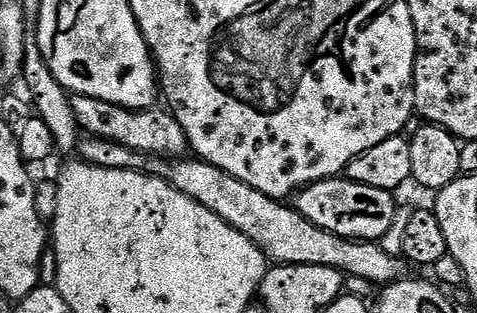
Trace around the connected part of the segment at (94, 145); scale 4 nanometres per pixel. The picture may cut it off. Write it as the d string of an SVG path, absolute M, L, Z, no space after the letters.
M100 137L82 142L81 157L102 169L132 169L151 177L160 177L177 191L189 195L193 203L201 203L201 207L213 211L213 215L229 223L229 227L241 231L241 235L249 238L263 252L268 262L275 265L333 267L348 278L356 277L359 281L368 281L371 285L379 285L378 287L386 287L404 276L403 258L385 255L382 244L350 241L341 235L321 231L321 227L309 223L309 219L302 217L290 204L275 201L269 195L261 195L261 191L249 187L249 183L233 179L233 175L221 171L221 167L213 167L208 161L198 160L191 155L182 159L151 157L147 153L138 153L121 143L113 143Z

